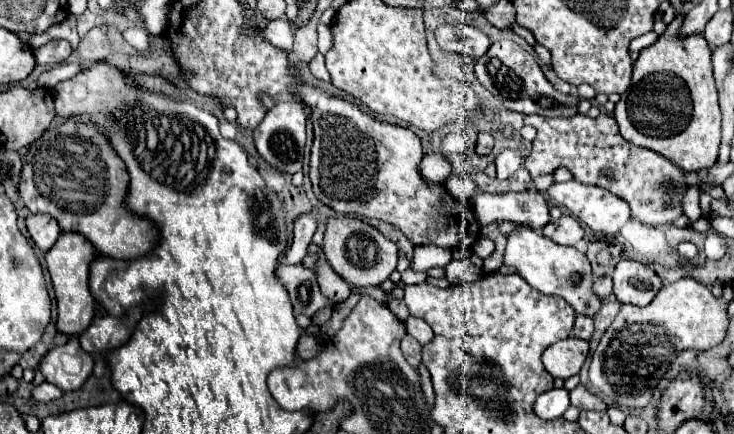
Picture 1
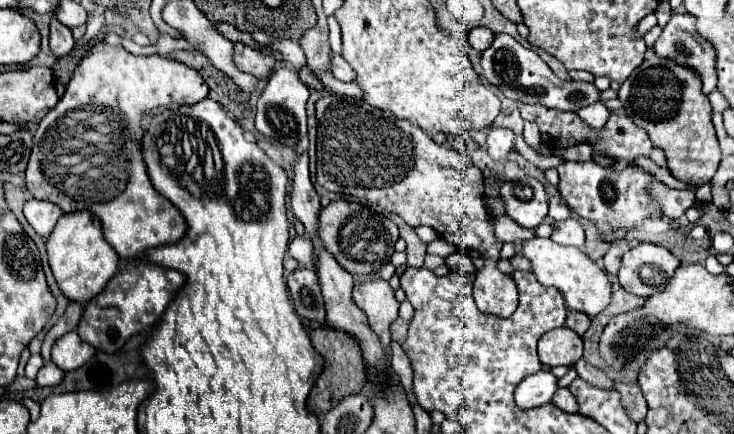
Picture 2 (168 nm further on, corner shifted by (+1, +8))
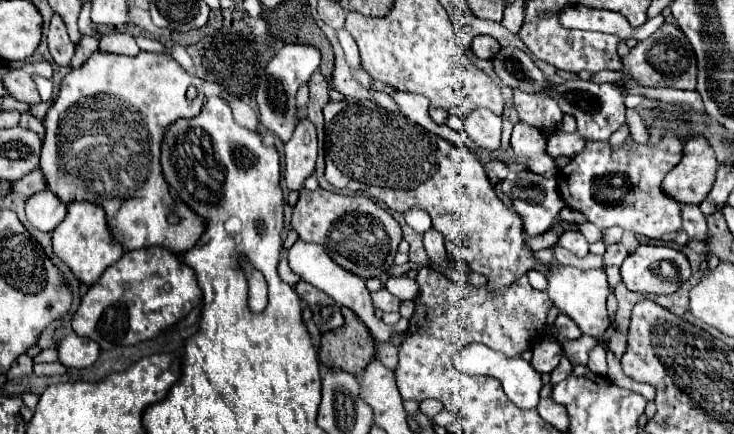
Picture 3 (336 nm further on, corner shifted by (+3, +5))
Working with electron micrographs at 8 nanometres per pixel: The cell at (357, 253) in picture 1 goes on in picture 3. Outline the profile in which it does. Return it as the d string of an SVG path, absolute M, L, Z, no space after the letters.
M318 187L316 191L308 191L308 189L300 191L298 203L294 205L294 213L292 213L292 227L296 229L296 233L298 233L298 237L302 241L322 245L324 251L340 267L344 267L344 269L360 275L362 279L382 277L394 265L394 255L398 253L398 243L402 241L402 229L400 229L400 225L378 203L374 203L372 199L368 199L364 195L340 195L340 193L326 191L322 187Z

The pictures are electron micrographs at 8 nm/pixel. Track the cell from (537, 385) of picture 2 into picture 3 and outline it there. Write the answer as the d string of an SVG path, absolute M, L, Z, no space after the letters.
M468 345L460 351L456 365L466 375L488 375L488 377L498 379L502 383L508 399L512 399L516 403L516 407L520 407L520 409L534 409L540 401L540 389L542 389L540 373L536 373L530 367L530 363L524 361L522 357L506 357L502 353L488 349L486 345Z

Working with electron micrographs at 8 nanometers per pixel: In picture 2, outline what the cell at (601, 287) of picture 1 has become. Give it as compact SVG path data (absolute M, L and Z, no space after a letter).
M612 246L608 252L606 252L606 256L604 256L604 268L606 268L606 272L614 278L616 274L618 274L618 270L620 270L620 258L622 258L622 250L618 248L618 246Z

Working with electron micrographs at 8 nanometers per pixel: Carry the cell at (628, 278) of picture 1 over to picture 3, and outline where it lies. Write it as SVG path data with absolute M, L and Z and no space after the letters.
M640 245L634 253L630 253L622 267L622 281L630 291L642 293L642 295L670 295L676 293L682 283L686 283L692 275L690 263L686 255L672 247L658 247L658 245Z

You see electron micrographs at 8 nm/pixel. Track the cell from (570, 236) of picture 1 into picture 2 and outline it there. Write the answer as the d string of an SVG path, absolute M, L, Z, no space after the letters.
M574 218L552 222L550 238L562 246L582 246L584 244L584 228Z

